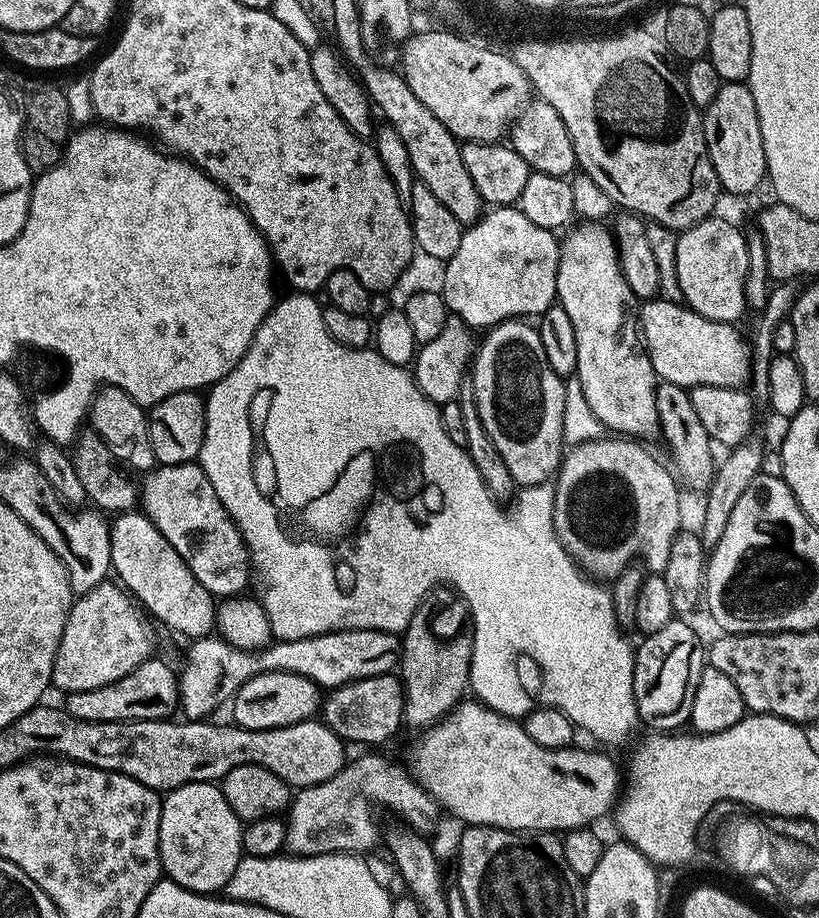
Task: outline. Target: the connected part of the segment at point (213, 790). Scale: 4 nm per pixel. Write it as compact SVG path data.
M215 783L183 784L163 797L160 805L160 866L163 875L191 892L219 893L230 882L234 866L242 855L244 833L242 821L226 802L223 791Z

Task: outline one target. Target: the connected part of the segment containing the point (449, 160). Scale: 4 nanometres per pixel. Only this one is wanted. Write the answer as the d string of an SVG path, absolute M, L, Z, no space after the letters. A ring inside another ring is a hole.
M366 52L360 56L351 56L348 62L358 75L364 90L370 97L371 103L380 107L384 114L383 119L396 129L396 133L406 142L406 150L410 154L413 173L418 177L419 183L425 184L438 198L440 202L456 218L462 226L471 226L482 215L482 201L470 174L466 170L466 162L462 162L460 144L455 136L446 130L446 126L437 116L430 114L422 102L418 102L418 94L410 90L410 86L404 81L403 75L390 72L386 68L379 68L373 57Z

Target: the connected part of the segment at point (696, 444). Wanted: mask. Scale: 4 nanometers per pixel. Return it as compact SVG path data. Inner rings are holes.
M657 383L656 418L659 431L664 431L664 440L672 451L672 460L676 463L675 475L681 481L684 479L694 491L700 494L707 493L717 475L716 464L712 461L714 441L708 436L701 419L698 418L689 396L689 389L683 388L680 384Z

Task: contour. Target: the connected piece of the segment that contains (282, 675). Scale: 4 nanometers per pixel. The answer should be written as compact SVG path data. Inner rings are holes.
M261 672L236 692L232 699L232 718L237 727L250 730L276 729L311 719L319 709L317 685L302 675L289 672Z

